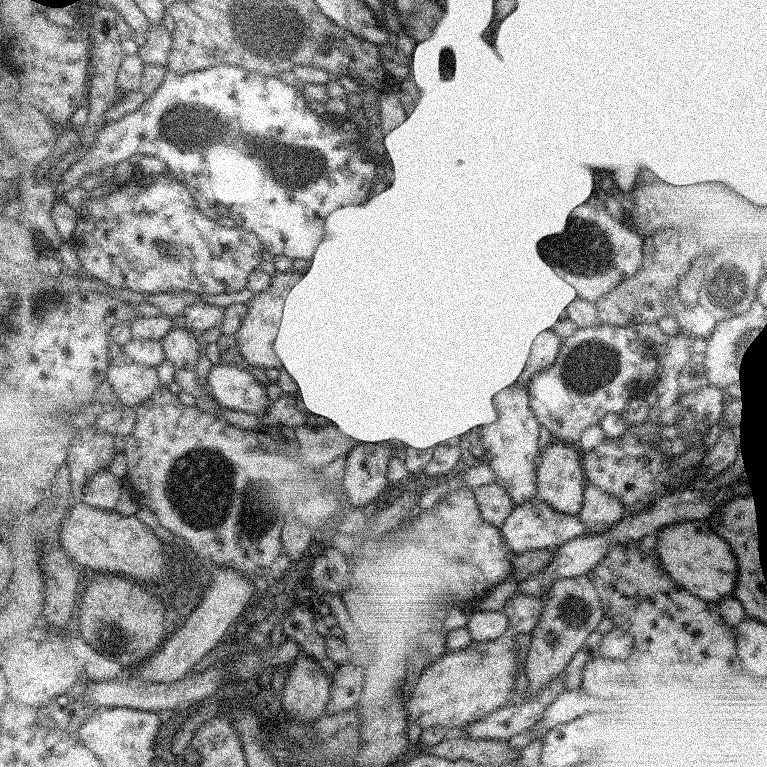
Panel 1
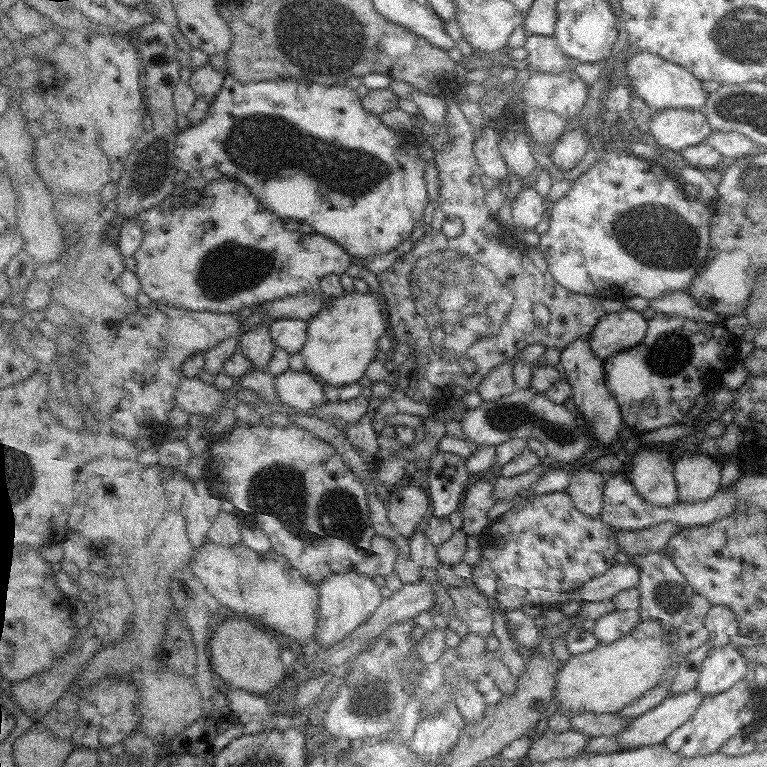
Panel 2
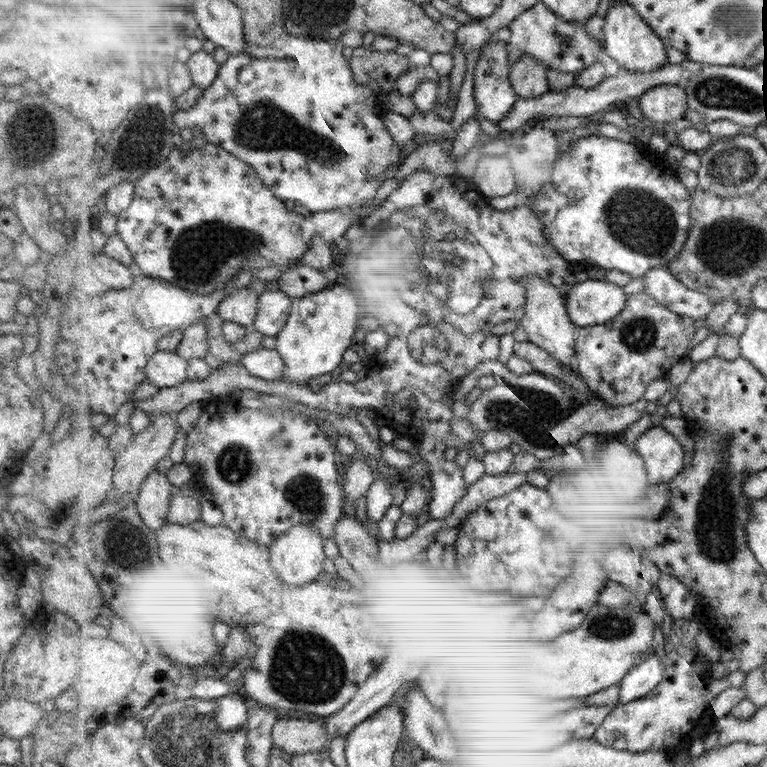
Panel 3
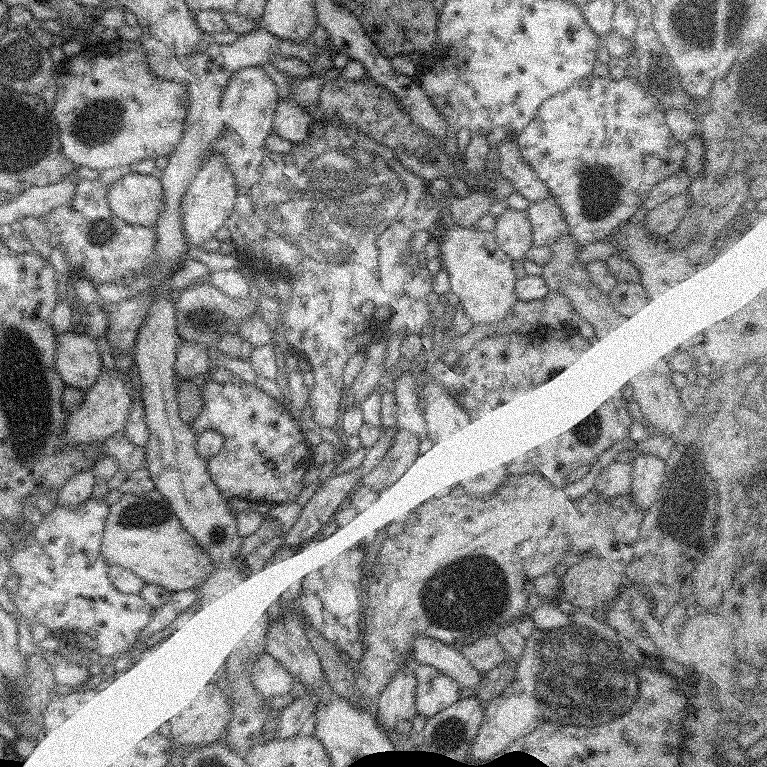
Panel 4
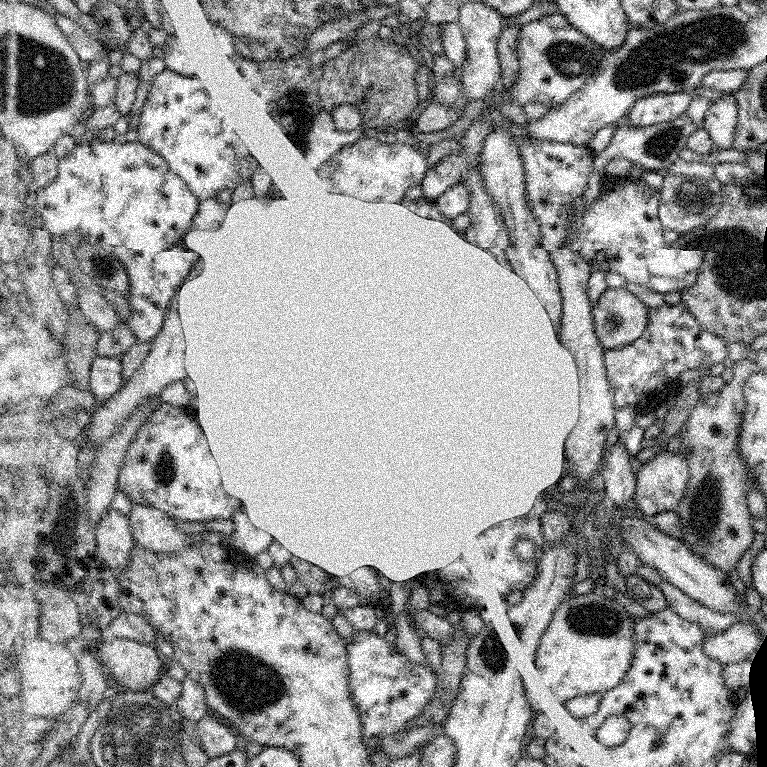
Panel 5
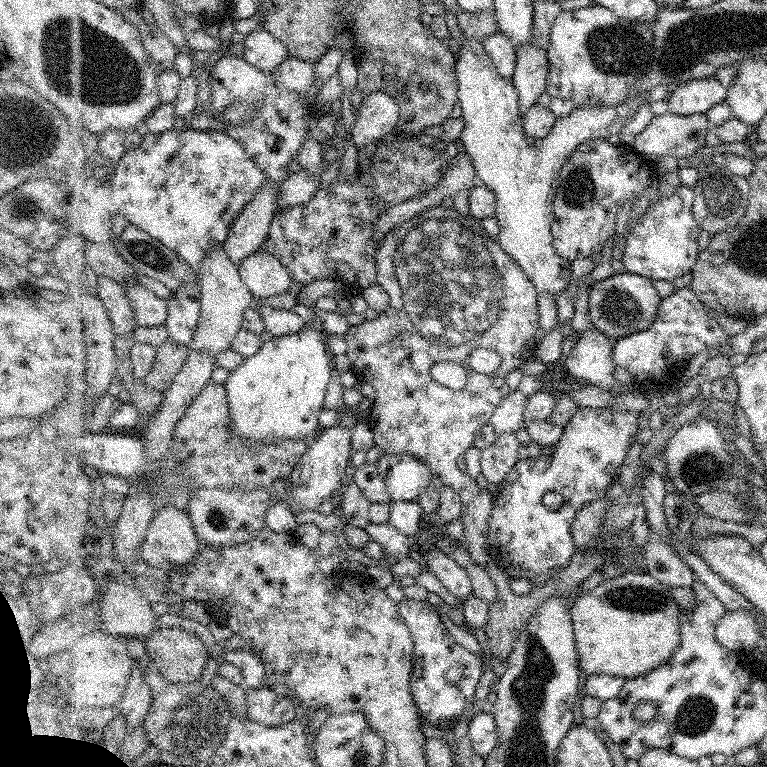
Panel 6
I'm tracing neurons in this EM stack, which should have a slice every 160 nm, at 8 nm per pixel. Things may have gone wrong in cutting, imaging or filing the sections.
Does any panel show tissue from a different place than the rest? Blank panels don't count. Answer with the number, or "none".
none

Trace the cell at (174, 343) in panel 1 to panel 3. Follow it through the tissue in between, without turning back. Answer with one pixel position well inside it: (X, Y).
(242, 307)

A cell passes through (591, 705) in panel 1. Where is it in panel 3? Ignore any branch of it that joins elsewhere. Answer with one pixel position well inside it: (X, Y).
(580, 724)

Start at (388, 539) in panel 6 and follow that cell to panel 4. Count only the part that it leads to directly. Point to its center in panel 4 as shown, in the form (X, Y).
(316, 514)

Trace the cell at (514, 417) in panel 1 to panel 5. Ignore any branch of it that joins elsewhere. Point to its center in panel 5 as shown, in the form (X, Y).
(488, 241)

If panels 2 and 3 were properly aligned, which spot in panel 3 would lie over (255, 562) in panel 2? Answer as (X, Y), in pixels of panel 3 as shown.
(199, 531)

